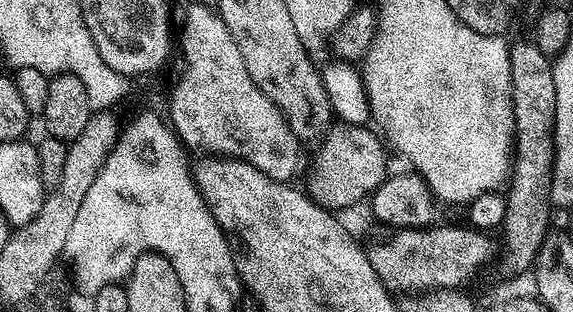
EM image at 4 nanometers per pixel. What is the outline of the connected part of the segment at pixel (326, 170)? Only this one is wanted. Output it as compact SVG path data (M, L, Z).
M338 122L322 137L318 154L314 158L314 177L310 180L310 188L308 187L309 195L321 208L339 210L338 208L350 208L353 204L360 203L362 199L363 203L374 195L386 179L388 169L386 169L386 148L382 145L383 137L377 131L369 132L368 129L366 126Z

